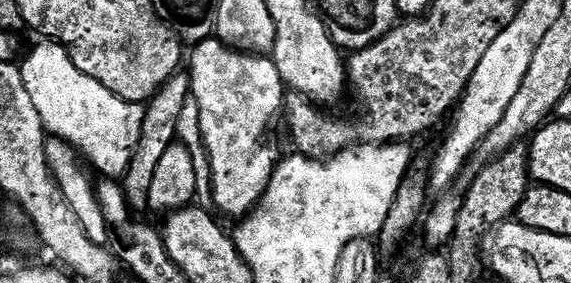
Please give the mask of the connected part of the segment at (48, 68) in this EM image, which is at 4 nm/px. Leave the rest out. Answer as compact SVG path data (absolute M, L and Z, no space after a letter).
M45 38L42 39L35 50L28 56L27 60L20 65L23 74L23 82L30 92L31 102L35 110L43 118L45 131L56 139L66 140L72 144L80 153L85 154L88 160L101 172L104 177L118 179L124 177L127 166L131 162L142 137L142 124L145 118L145 108L142 104L128 103L117 95L111 94L102 83L96 82L83 74L75 66L72 53L66 45Z

